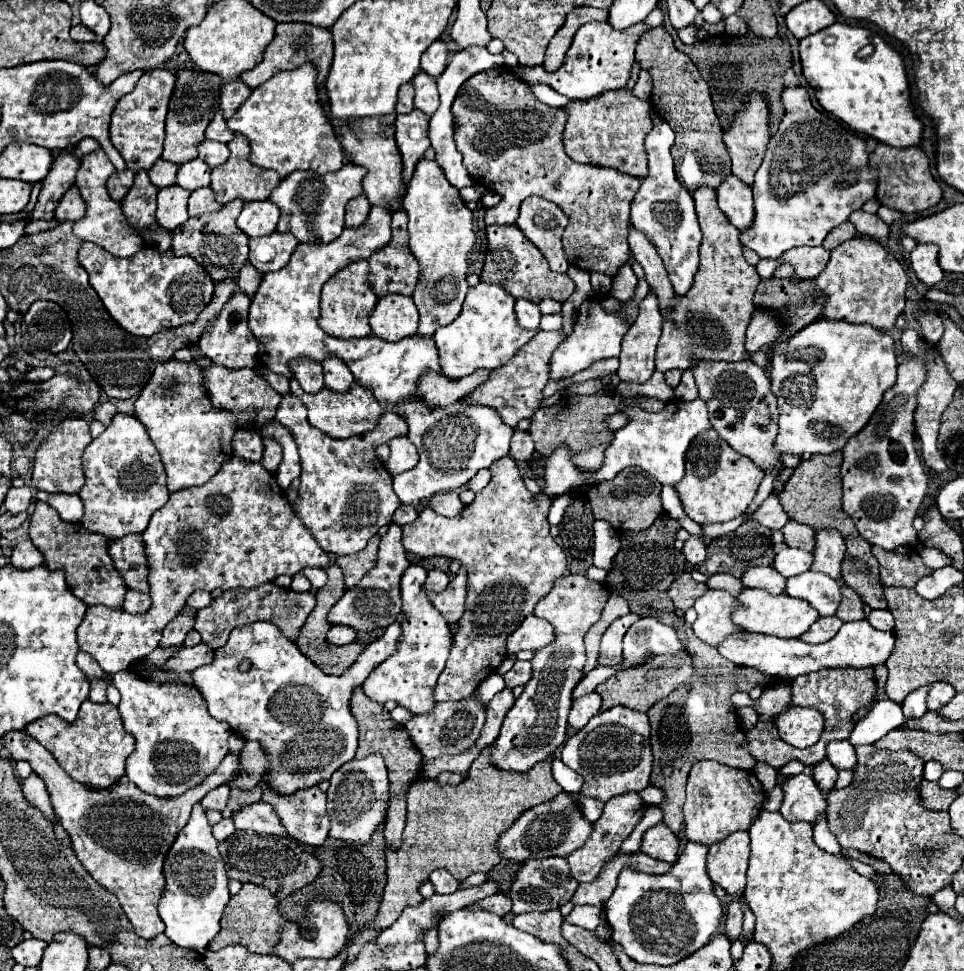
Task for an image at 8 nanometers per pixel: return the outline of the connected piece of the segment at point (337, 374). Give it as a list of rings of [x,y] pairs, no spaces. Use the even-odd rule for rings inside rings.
[[[327,358],[323,360],[323,372],[325,372],[325,386],[333,392],[347,392],[351,388],[351,382],[353,382],[353,376],[349,372],[349,368],[337,360],[337,358]]]

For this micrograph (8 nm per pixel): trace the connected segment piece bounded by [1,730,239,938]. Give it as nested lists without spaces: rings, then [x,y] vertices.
[[[11,730],[11,732],[7,732],[7,736],[1,736],[1,740],[3,740],[3,746],[9,750],[9,754],[11,754],[13,760],[25,760],[25,762],[29,762],[31,768],[33,768],[33,772],[39,774],[45,780],[47,790],[49,790],[49,796],[51,796],[51,804],[55,808],[55,814],[59,816],[59,822],[63,824],[63,828],[69,832],[69,836],[73,840],[75,856],[85,866],[85,870],[103,888],[107,888],[109,892],[113,892],[117,896],[119,904],[123,906],[127,918],[131,920],[135,932],[141,938],[155,938],[155,936],[159,936],[165,930],[165,924],[161,922],[161,918],[157,914],[157,902],[159,902],[161,890],[163,890],[163,872],[161,872],[161,868],[163,868],[165,854],[167,854],[169,846],[173,844],[177,832],[187,824],[193,804],[201,802],[201,798],[209,790],[213,790],[213,788],[229,782],[237,774],[237,770],[239,770],[237,754],[227,754],[225,760],[219,764],[219,768],[211,776],[207,776],[199,786],[187,790],[183,796],[157,798],[157,796],[145,794],[139,788],[135,788],[135,784],[131,784],[125,776],[119,780],[119,784],[115,784],[115,786],[111,786],[107,790],[91,790],[91,788],[79,784],[77,780],[73,780],[71,776],[65,774],[65,770],[53,760],[51,752],[47,752],[37,740],[31,740],[31,736],[27,736],[23,730]]]

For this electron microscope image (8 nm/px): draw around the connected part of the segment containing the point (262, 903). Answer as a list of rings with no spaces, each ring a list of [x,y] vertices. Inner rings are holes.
[[[243,884],[241,892],[231,896],[223,918],[221,918],[221,930],[219,934],[211,940],[209,950],[221,950],[231,944],[245,946],[249,952],[259,952],[259,954],[269,954],[271,948],[277,944],[279,936],[279,926],[285,922],[285,918],[277,910],[277,898],[263,886],[257,884]]]

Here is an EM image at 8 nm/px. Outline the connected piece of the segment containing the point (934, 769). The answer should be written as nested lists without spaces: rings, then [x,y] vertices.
[[[925,762],[925,768],[923,768],[923,774],[925,778],[923,780],[929,780],[929,782],[937,782],[939,776],[943,772],[943,766],[939,762]]]

